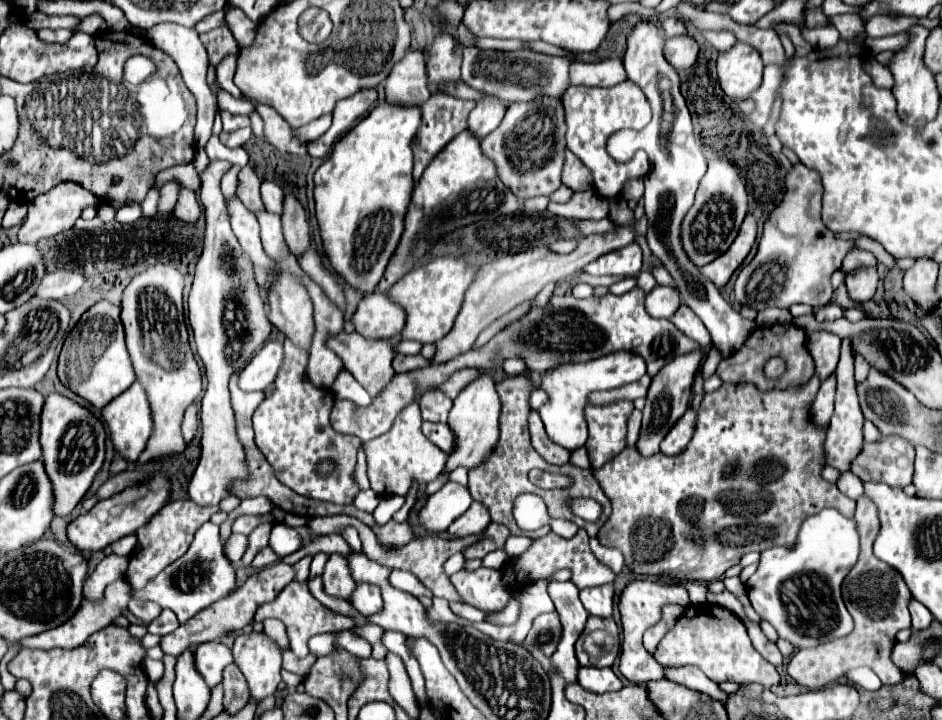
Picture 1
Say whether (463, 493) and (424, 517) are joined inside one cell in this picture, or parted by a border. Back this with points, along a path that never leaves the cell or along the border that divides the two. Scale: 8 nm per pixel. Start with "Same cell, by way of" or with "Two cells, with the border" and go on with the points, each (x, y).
Same cell, by way of (444, 512)

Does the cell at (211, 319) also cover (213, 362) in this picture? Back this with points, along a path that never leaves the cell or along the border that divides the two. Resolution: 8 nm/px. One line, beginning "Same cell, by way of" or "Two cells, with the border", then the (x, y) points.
Same cell, by way of (215, 341)

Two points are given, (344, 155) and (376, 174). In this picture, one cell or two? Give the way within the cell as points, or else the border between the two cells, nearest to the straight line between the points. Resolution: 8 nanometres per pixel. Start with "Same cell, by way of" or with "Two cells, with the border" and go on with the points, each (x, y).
Same cell, by way of (359, 168)

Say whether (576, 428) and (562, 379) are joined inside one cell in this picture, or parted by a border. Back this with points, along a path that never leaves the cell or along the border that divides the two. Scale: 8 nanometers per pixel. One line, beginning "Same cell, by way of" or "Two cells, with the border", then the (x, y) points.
Same cell, by way of (561, 404)

